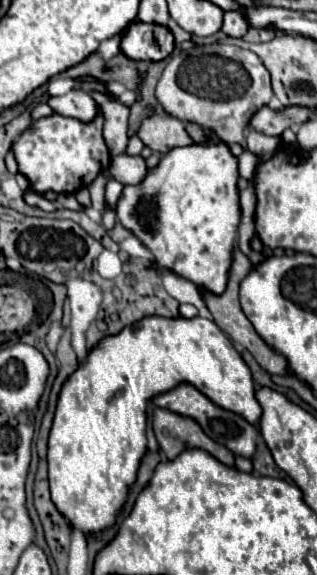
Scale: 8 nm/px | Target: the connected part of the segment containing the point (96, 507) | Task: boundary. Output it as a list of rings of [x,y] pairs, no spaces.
[[[152,316],[140,320],[138,326],[124,328],[120,336],[108,336],[94,350],[80,368],[66,380],[62,386],[54,424],[48,440],[48,480],[50,496],[56,510],[68,520],[74,530],[80,530],[84,536],[98,534],[116,524],[120,510],[128,500],[130,486],[136,480],[140,460],[146,454],[146,408],[152,396],[172,390],[176,384],[188,382],[196,386],[206,398],[216,406],[238,414],[252,426],[260,422],[262,408],[254,398],[252,372],[234,348],[234,344],[224,336],[214,320],[208,318],[176,318],[164,320]]]

